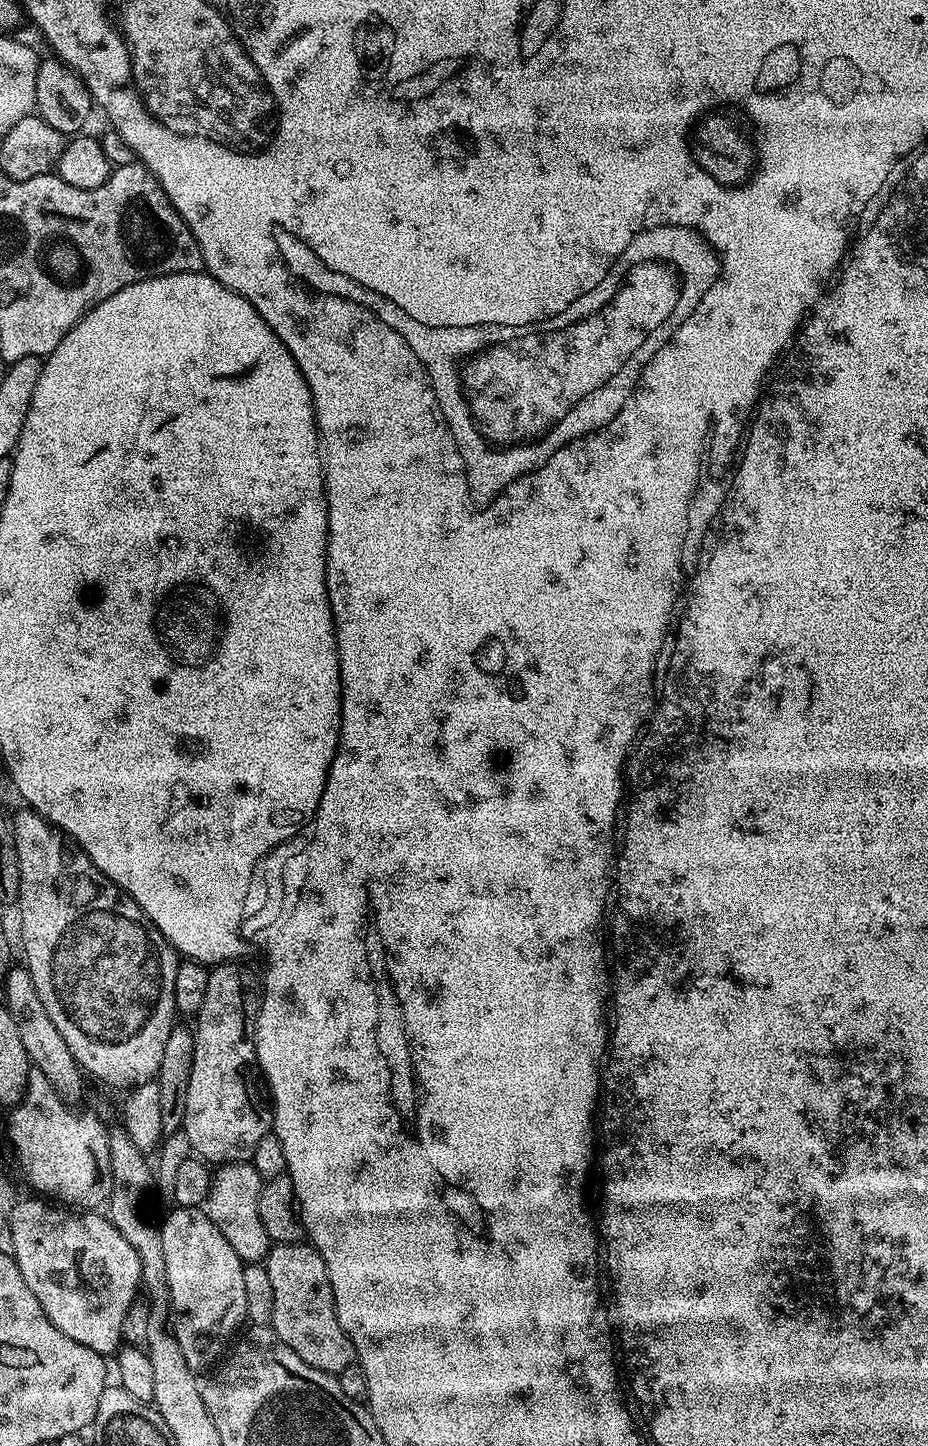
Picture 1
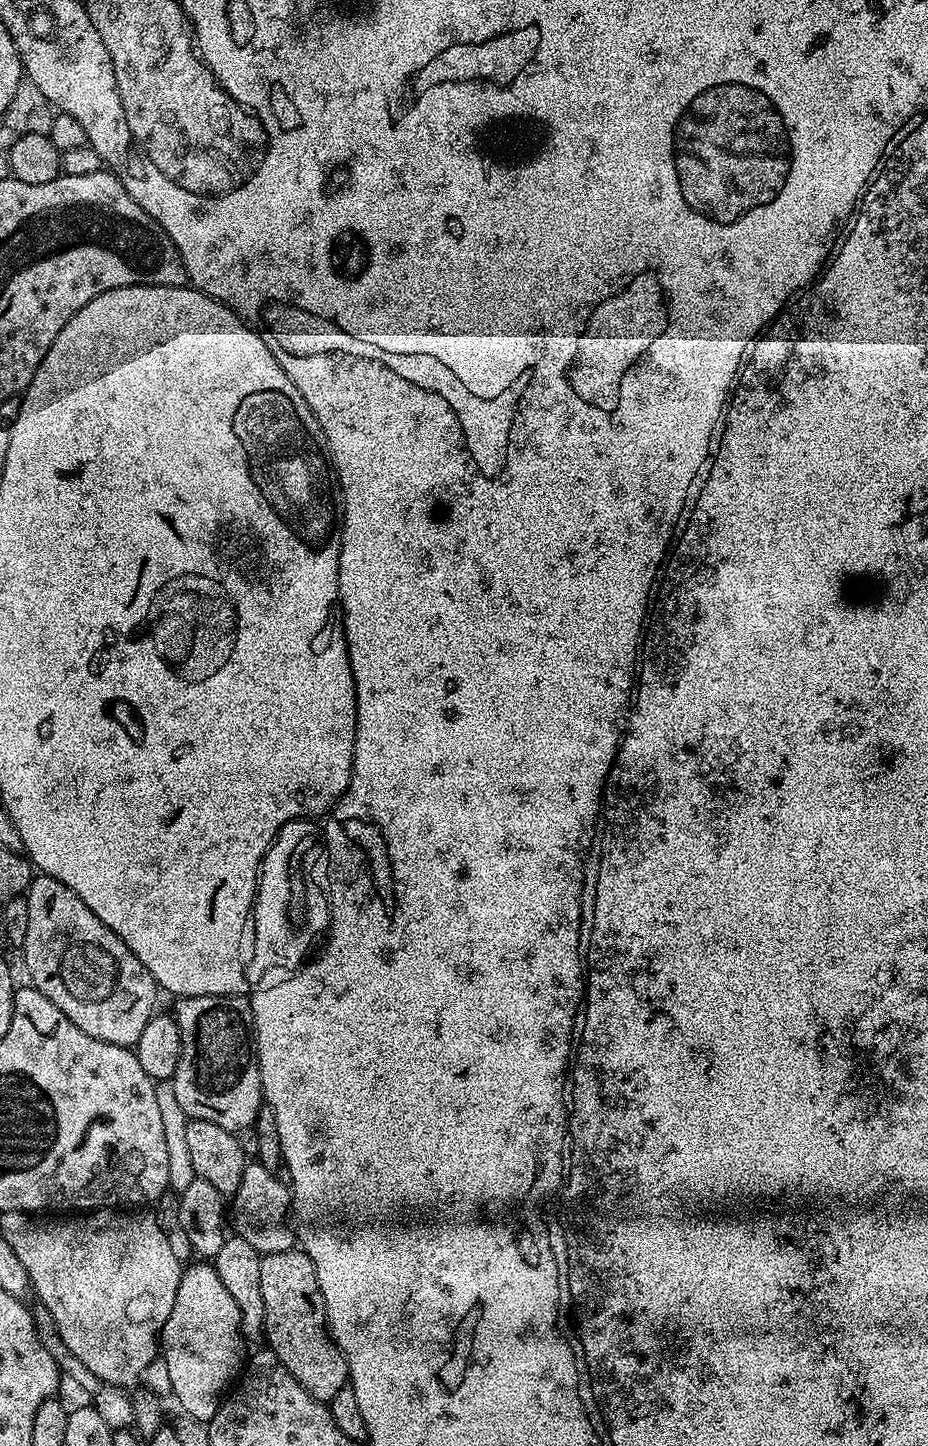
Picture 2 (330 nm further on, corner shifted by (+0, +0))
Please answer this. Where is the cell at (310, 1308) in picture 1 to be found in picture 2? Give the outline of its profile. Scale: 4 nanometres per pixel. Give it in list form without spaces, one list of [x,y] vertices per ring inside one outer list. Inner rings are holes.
[[[299,1247],[290,1250],[261,1255],[262,1266],[262,1302],[264,1303],[264,1340],[267,1347],[278,1358],[278,1362],[300,1383],[302,1390],[316,1400],[330,1401],[338,1390],[349,1383],[348,1363],[344,1352],[338,1347],[328,1331],[328,1319],[324,1313],[322,1290],[318,1286],[318,1274],[314,1270],[314,1262]]]

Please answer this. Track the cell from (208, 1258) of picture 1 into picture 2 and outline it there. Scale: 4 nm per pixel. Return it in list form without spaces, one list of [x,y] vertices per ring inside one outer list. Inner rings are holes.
[[[192,1262],[181,1271],[178,1292],[174,1294],[174,1310],[170,1310],[170,1318],[166,1318],[159,1347],[162,1349],[162,1364],[164,1360],[164,1368],[168,1371],[168,1384],[180,1403],[179,1411],[190,1414],[195,1420],[212,1420],[220,1409],[222,1397],[237,1379],[246,1360],[246,1341],[240,1331],[238,1302],[234,1302],[226,1286],[222,1286],[215,1263]]]

